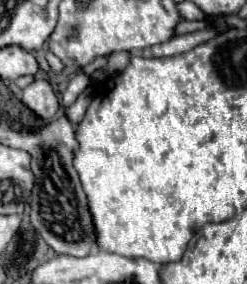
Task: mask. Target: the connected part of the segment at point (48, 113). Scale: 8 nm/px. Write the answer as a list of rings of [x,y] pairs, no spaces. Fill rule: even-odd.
[[[37,78],[21,92],[21,100],[43,120],[53,120],[59,110],[59,98],[49,80]]]

